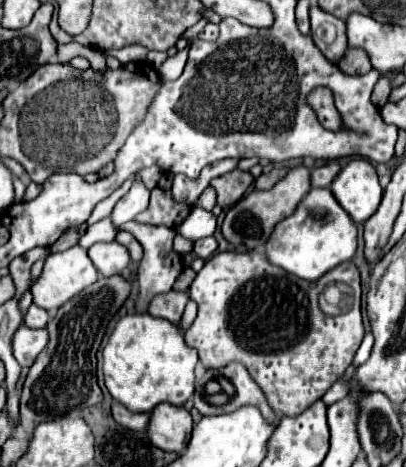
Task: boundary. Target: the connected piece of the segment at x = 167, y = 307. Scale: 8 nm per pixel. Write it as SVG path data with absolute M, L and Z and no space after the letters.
M170 291L164 295L156 295L156 299L152 299L148 307L148 313L154 317L162 317L172 323L178 323L188 299L190 297L186 291Z

